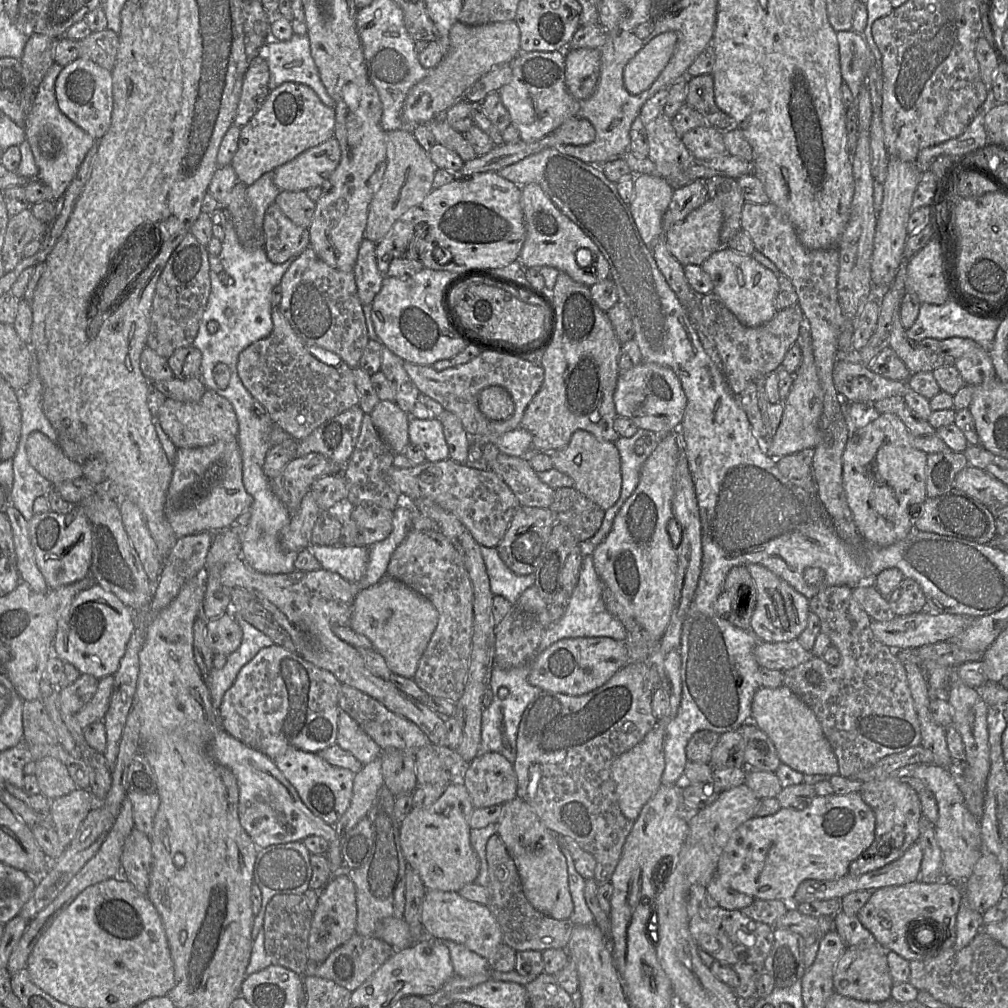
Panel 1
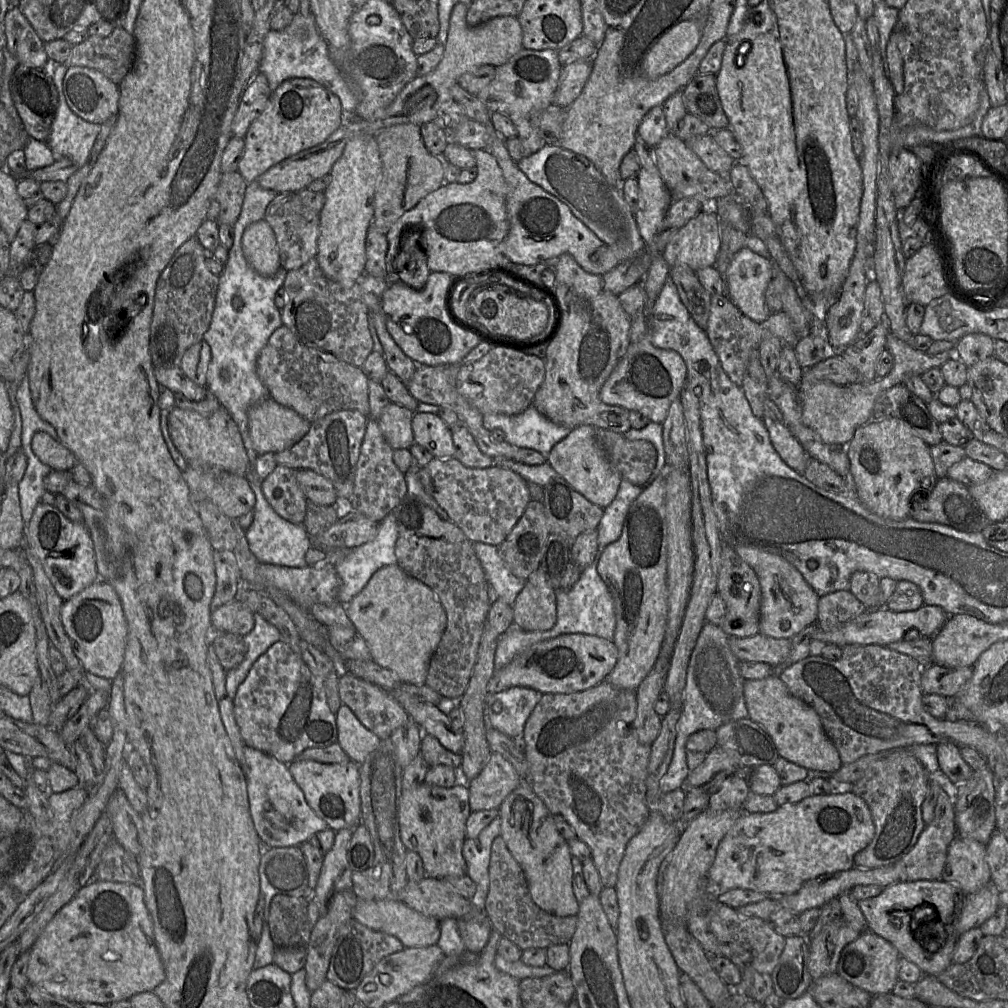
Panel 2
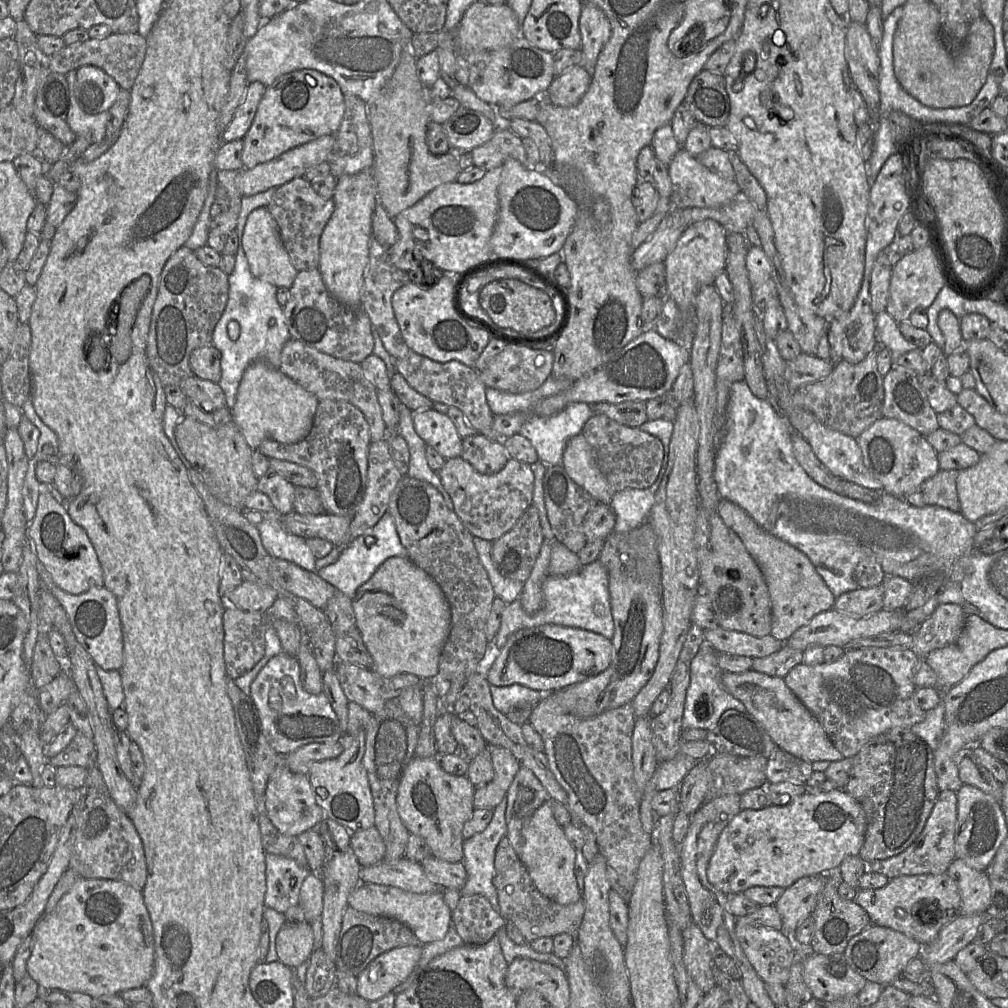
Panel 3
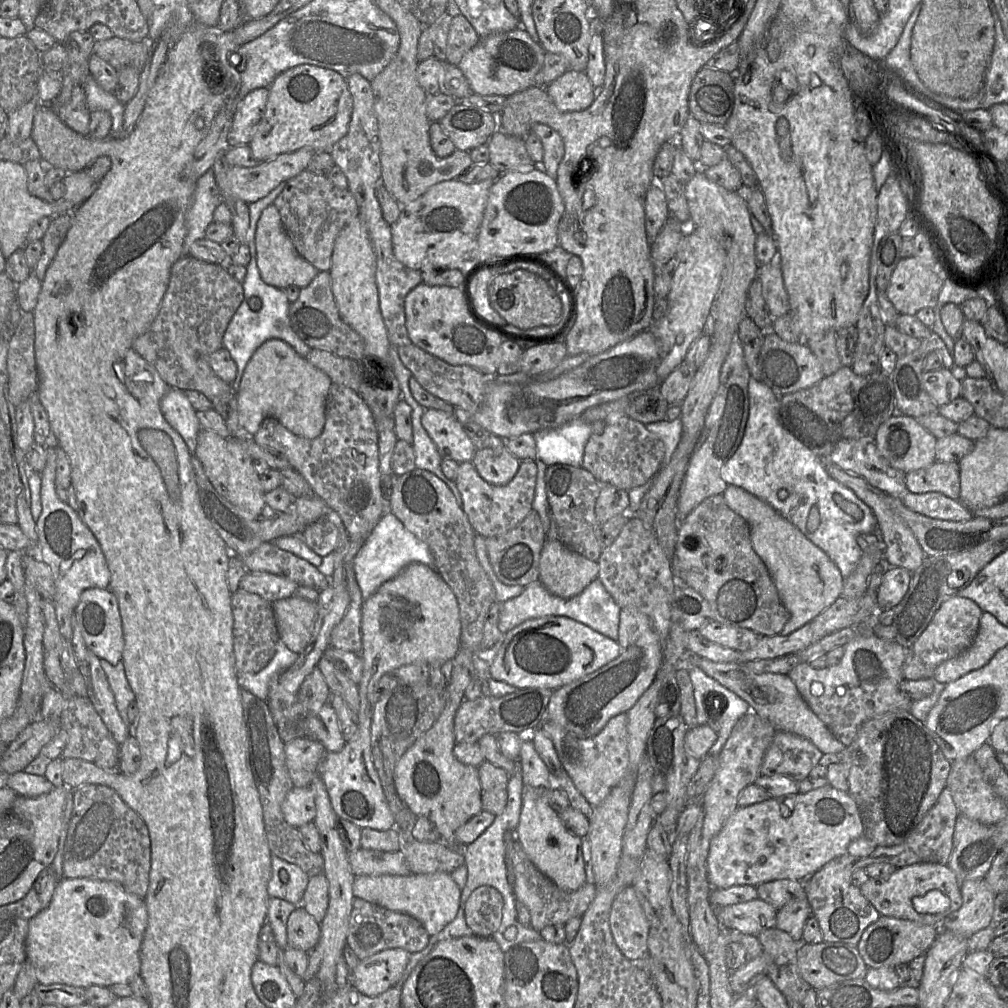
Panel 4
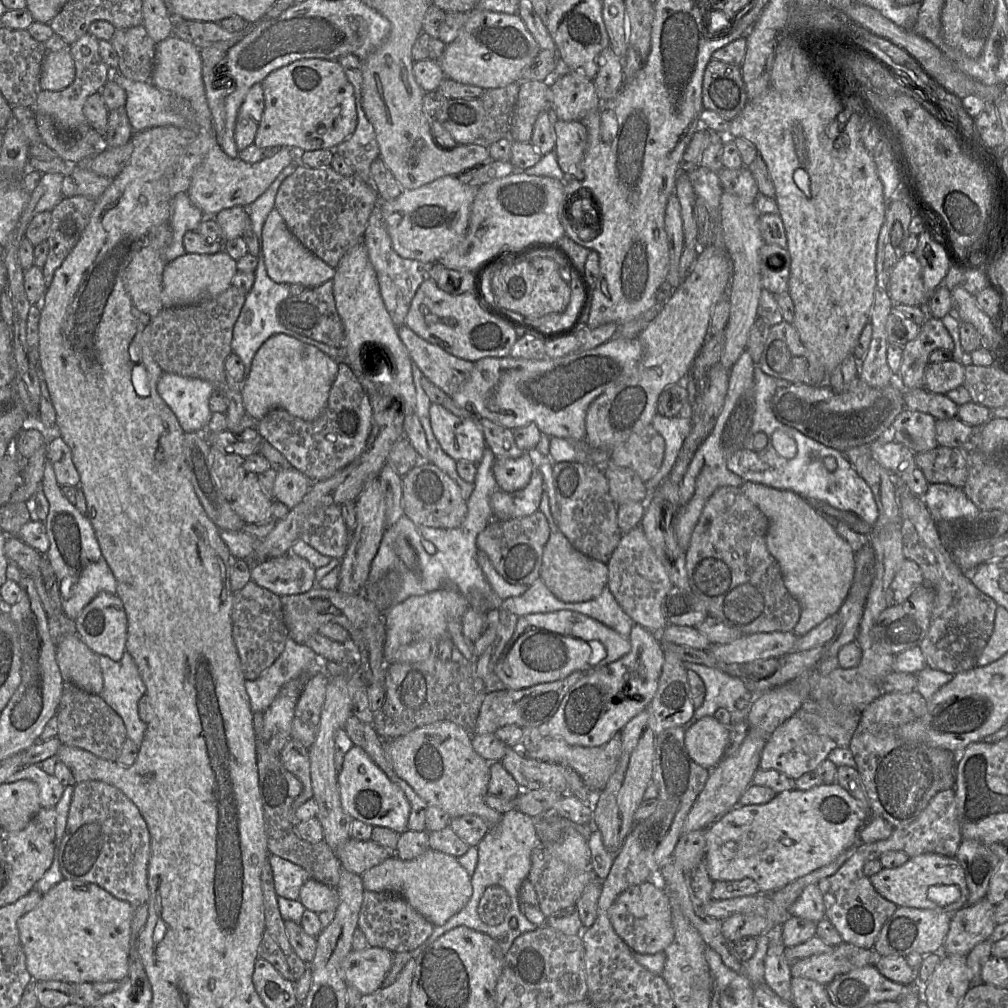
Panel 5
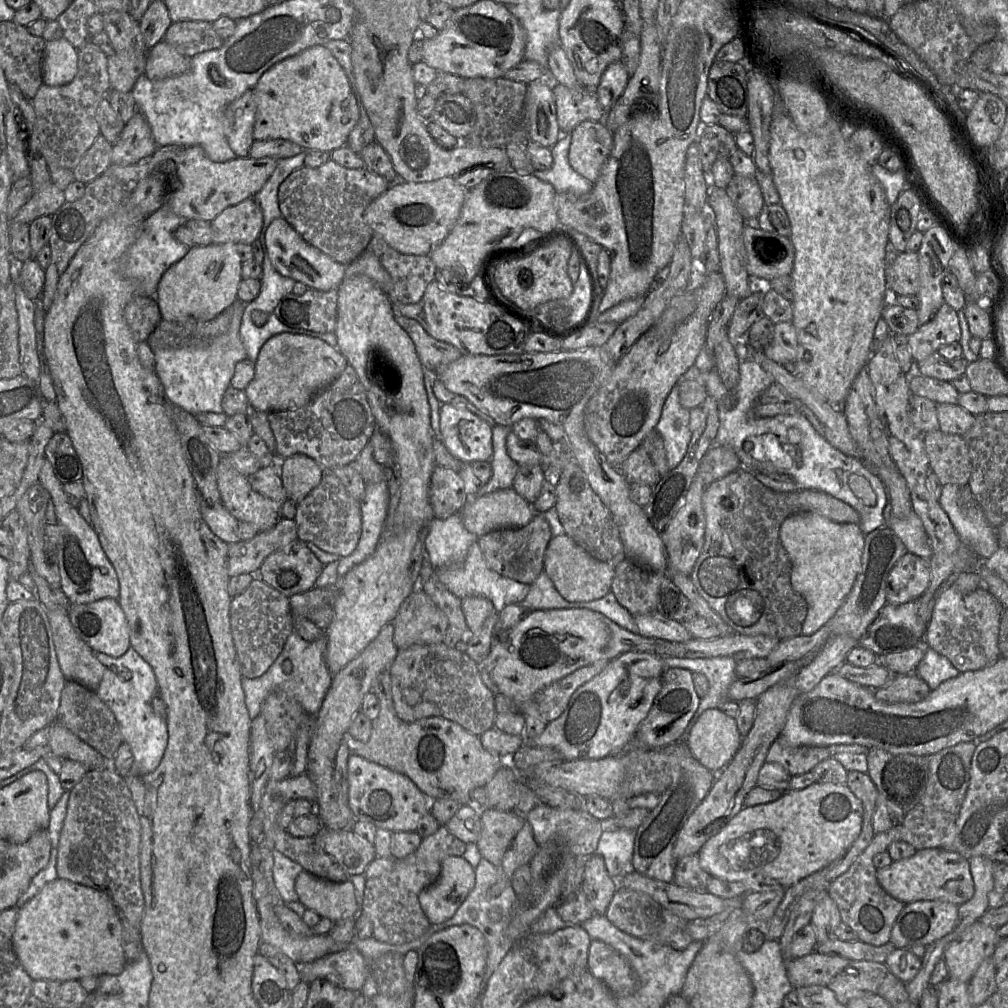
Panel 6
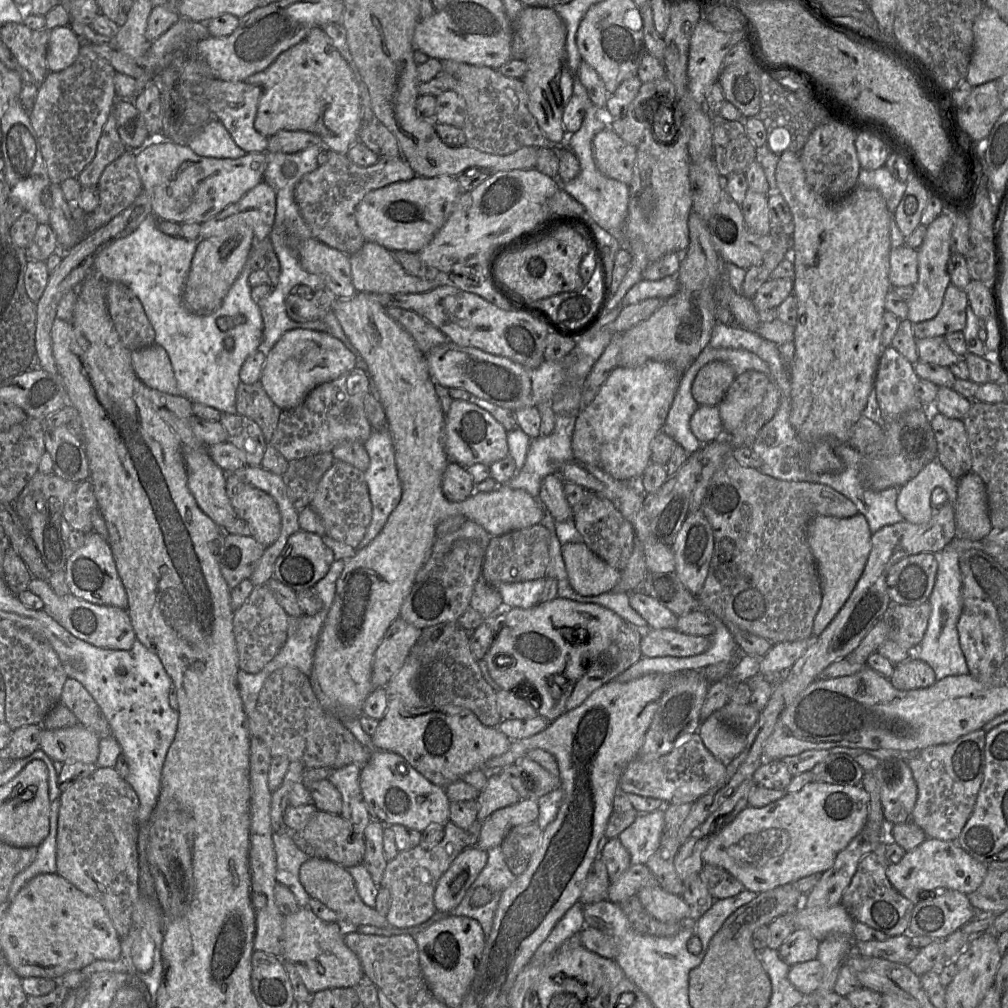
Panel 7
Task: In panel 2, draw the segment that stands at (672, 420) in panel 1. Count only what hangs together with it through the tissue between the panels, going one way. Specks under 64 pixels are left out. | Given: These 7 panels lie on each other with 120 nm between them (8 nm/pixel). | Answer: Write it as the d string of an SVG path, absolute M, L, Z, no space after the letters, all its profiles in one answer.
M648 336L637 343L629 343L623 357L602 385L600 400L628 411L638 411L650 422L662 424L671 403L680 398L686 381L687 368L681 355L674 350L655 347Z

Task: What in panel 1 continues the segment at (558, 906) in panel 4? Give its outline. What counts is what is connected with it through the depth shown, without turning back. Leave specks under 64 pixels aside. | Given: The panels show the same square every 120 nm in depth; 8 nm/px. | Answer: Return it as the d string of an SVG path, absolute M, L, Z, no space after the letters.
M492 835L486 846L490 900L487 907L496 918L502 933L502 942L516 952L548 949L565 949L574 924L567 920L555 920L535 910L526 899L516 865L501 837Z

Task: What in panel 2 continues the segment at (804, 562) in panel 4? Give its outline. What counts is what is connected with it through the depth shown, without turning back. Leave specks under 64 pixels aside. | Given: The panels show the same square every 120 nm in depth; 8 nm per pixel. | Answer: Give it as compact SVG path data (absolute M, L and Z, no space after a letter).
M737 544L733 548L755 571L759 580L761 589L759 633L776 639L791 639L807 626L817 622L820 597L791 563L756 546Z

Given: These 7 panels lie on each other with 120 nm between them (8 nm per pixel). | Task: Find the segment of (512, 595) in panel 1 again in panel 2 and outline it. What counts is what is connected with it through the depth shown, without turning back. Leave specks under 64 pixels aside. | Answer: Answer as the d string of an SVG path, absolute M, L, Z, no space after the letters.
M473 542L474 552L479 559L494 596L512 606L525 580L514 576L499 556L496 546Z

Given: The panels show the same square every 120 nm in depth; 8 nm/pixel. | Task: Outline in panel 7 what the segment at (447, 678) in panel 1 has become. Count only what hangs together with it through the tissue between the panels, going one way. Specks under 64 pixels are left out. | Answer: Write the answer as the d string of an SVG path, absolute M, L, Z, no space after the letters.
M448 461L441 480L442 491L450 502L461 502L475 491L475 483L466 467Z

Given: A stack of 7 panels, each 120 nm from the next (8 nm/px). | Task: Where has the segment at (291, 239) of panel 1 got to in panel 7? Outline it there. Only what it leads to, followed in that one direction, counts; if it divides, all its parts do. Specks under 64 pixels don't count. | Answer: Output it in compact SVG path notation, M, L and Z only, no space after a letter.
M330 152L328 161L304 175L294 189L299 212L315 238L330 248L348 256L355 254L366 242L355 218L355 209L363 197L372 190L406 181L416 175L400 156L382 157L372 166L361 167L346 155Z

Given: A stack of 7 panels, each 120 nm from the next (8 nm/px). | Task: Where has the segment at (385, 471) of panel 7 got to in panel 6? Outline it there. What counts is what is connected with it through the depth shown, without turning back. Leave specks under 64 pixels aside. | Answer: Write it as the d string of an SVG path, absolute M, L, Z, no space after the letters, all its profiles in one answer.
M387 479L365 484L363 499L361 501L361 515L362 515L362 533L356 549L348 556L341 557L337 572L343 578L353 567L362 563L367 559L376 549L384 529L384 524L387 517L387 510L389 506L389 489Z

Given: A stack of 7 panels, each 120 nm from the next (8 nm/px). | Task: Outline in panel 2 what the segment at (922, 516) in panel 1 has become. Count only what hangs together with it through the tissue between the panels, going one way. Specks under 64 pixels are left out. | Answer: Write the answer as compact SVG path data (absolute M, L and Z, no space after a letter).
M949 477L937 479L934 487L916 495L910 504L910 517L919 522L940 523L962 532L981 532L991 521L972 497L968 487Z

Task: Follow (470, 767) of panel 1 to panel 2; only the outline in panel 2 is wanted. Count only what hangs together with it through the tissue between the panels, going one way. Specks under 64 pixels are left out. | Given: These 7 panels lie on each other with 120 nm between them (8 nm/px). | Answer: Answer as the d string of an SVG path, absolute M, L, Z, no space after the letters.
M492 752L482 772L467 783L471 810L498 809L520 782L514 766L501 754Z

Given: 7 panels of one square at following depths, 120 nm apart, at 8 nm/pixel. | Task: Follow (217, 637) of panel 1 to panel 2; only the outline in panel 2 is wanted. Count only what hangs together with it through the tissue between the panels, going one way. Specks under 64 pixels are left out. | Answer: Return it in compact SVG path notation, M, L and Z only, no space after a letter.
M234 599L212 611L211 626L213 632L229 632L244 637L254 626L254 613Z

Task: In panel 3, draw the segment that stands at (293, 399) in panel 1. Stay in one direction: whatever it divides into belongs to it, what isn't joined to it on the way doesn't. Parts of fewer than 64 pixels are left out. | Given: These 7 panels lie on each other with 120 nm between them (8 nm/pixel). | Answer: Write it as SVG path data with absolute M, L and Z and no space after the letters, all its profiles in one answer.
M290 339L281 351L278 369L290 377L308 392L313 393L319 401L344 401L358 408L368 425L371 442L387 440L387 428L382 417L377 398L377 389L364 374L360 364L342 360Z

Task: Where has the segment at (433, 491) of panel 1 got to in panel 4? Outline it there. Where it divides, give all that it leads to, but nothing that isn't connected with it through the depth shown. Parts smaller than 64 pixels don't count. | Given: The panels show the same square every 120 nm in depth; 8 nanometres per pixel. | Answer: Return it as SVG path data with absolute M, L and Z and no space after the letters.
M523 460L513 479L506 485L495 486L486 482L471 462L459 464L454 483L461 495L462 509L466 514L475 535L485 538L504 534L515 528L533 509L537 480L535 460Z

